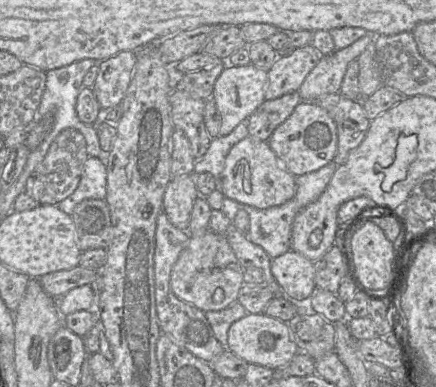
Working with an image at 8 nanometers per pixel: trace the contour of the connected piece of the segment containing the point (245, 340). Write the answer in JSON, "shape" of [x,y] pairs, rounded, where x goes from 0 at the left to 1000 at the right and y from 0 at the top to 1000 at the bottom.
{"shape":[[[569,809],[537,832],[523,853],[521,899],[567,938],[596,943],[622,956],[656,943],[683,912],[683,899],[667,873],[661,837],[606,809]]]}

